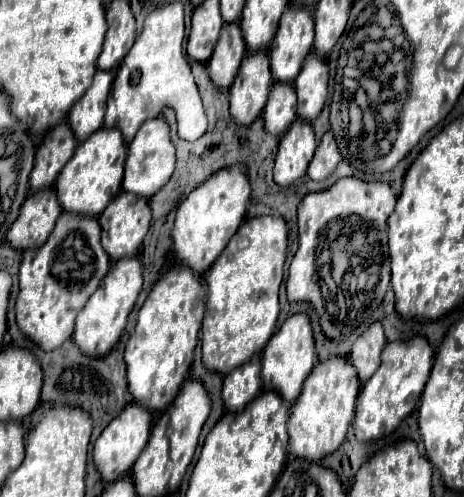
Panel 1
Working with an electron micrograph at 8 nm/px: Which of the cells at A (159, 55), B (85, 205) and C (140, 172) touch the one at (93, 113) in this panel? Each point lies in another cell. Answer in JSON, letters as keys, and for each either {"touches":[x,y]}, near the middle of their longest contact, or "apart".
{"A":{"touches":[103,118]},"B":{"touches":[90,134]},"C":"apart"}

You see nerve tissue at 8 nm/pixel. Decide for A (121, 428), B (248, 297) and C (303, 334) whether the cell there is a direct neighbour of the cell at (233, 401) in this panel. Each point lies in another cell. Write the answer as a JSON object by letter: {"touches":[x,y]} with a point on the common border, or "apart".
{"A":"apart","B":{"touches":[240,365]},"C":{"touches":[259,372]}}

